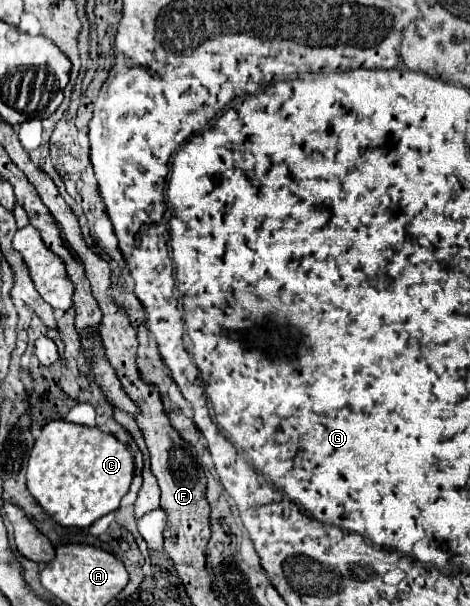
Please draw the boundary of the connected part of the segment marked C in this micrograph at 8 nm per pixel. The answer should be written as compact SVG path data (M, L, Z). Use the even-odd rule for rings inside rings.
M56 419L44 425L28 459L28 491L62 527L90 527L96 519L116 511L130 487L134 457L114 435L98 427L80 427Z

